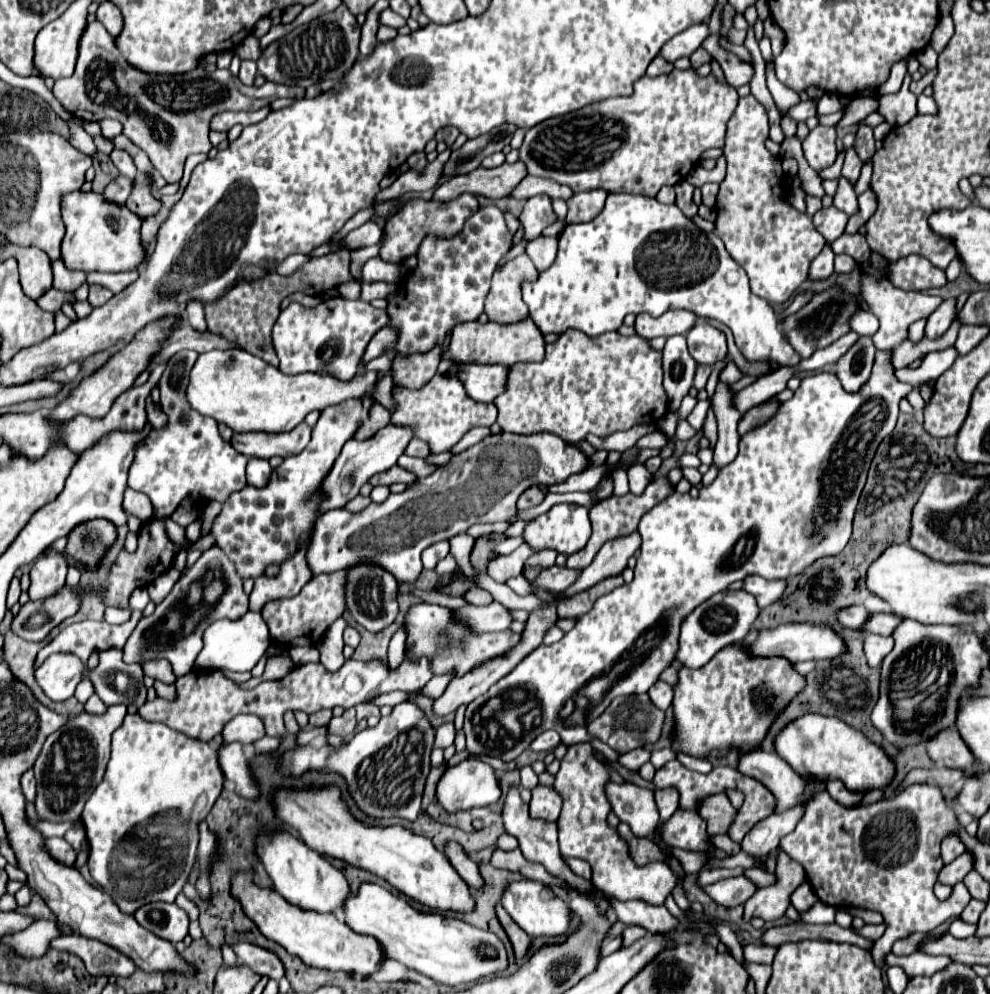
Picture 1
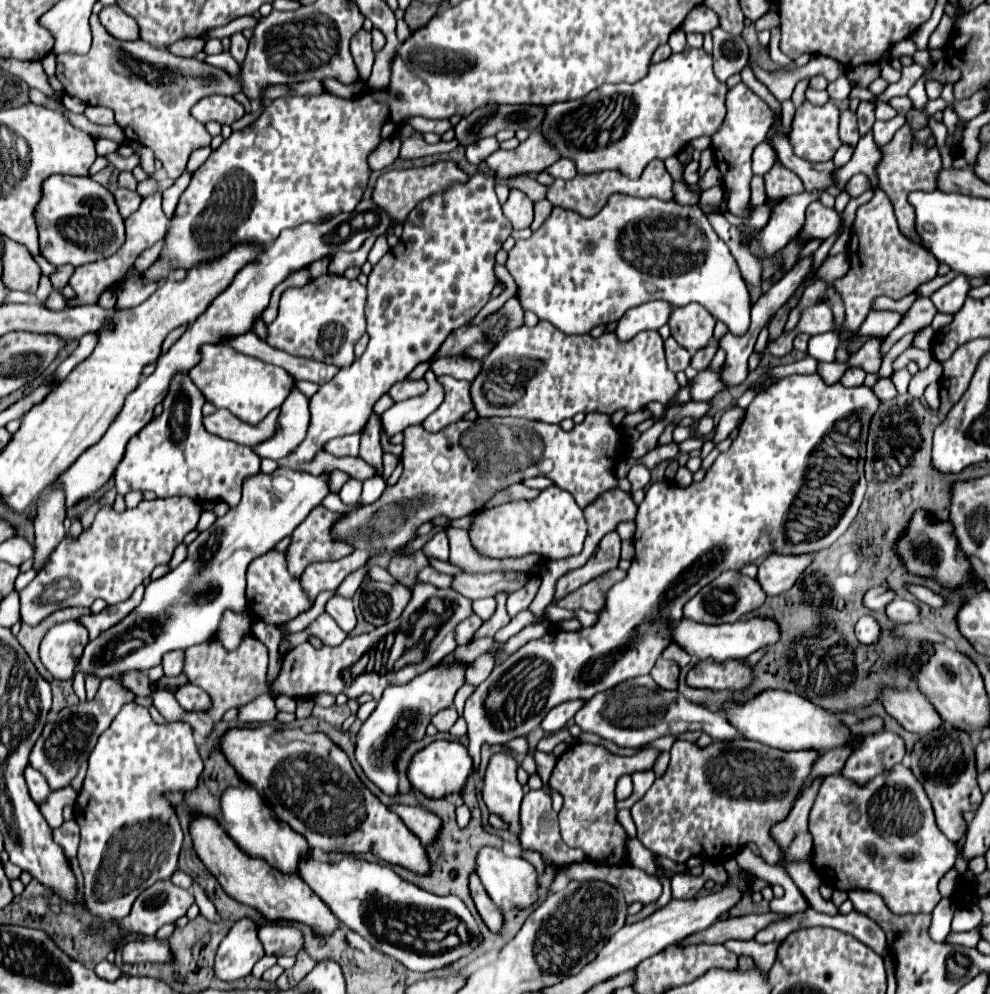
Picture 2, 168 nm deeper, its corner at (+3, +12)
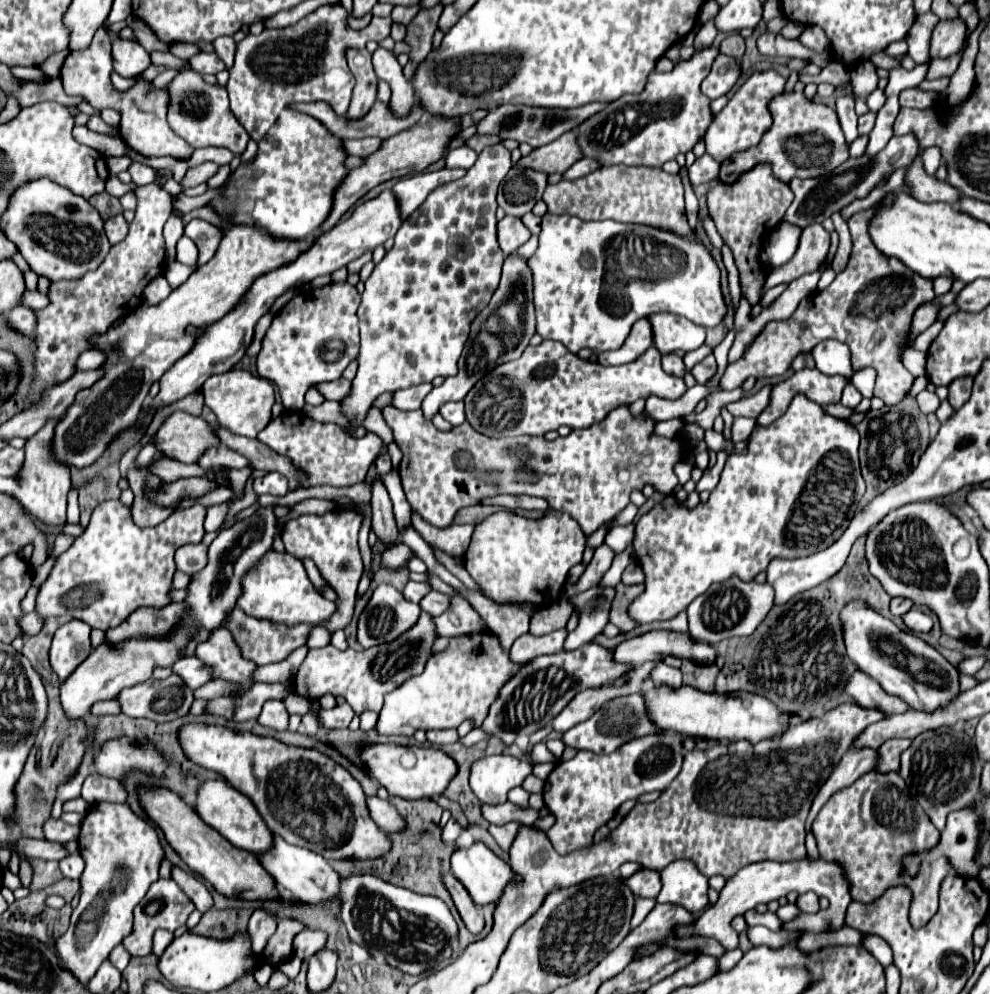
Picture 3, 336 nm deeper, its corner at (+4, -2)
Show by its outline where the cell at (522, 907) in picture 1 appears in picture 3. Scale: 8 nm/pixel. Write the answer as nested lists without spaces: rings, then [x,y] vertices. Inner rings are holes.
[[[476,842],[470,848],[456,848],[450,858],[450,870],[478,906],[496,902],[500,890],[508,884],[508,878],[512,878],[510,866],[482,842]]]

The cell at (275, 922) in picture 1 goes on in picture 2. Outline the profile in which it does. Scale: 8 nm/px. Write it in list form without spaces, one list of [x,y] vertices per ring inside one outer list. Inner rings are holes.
[[[197,816],[191,824],[191,836],[197,856],[207,866],[207,870],[217,878],[221,888],[237,902],[261,912],[265,920],[301,922],[313,928],[317,936],[333,936],[337,930],[343,928],[343,924],[337,920],[337,916],[333,916],[329,906],[299,876],[285,876],[269,868],[269,864],[265,864],[263,860],[245,856],[245,852],[237,848],[237,844],[219,826],[217,820],[211,820],[207,816]]]

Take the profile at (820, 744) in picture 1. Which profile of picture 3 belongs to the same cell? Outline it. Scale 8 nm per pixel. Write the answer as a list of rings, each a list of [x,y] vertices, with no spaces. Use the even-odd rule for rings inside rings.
[[[654,686],[652,690],[644,692],[644,702],[648,708],[648,718],[652,724],[656,724],[660,730],[674,730],[686,736],[698,736],[698,738],[714,738],[714,740],[750,740],[758,742],[760,738],[772,738],[772,734],[780,734],[784,726],[778,724],[778,710],[772,706],[766,698],[760,698],[758,694],[748,694],[748,692],[702,692],[694,686],[680,686],[680,688],[670,688],[670,686]]]

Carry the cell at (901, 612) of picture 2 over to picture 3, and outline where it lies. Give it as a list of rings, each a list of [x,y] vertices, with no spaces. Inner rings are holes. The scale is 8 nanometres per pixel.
[[[918,608],[910,610],[902,618],[904,618],[908,630],[914,630],[914,632],[930,632],[932,630],[932,618],[928,614],[924,614],[922,610],[918,610]]]

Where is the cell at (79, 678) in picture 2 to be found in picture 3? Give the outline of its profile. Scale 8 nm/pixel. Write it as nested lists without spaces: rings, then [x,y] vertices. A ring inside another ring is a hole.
[[[114,700],[100,701],[92,705],[90,712],[88,712],[88,714],[86,714],[84,718],[88,718],[88,716],[99,716],[107,714],[117,715],[120,714],[120,712],[121,712],[120,705],[117,701]]]

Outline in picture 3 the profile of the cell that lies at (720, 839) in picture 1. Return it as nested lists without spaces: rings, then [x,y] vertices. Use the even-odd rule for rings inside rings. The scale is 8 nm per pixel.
[[[850,748],[844,758],[840,760],[840,764],[836,766],[836,770],[830,774],[828,782],[824,782],[824,786],[820,788],[820,792],[816,794],[814,798],[814,804],[810,808],[810,816],[808,816],[808,822],[806,822],[806,828],[812,826],[818,810],[828,802],[828,798],[844,788],[844,786],[850,786],[856,778],[860,778],[864,772],[870,772],[874,770],[874,766],[878,764],[878,750],[874,748]]]

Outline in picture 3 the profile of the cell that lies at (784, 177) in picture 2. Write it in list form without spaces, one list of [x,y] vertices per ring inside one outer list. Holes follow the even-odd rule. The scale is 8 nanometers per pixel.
[[[756,166],[756,170],[750,170],[746,174],[742,174],[736,182],[732,184],[714,184],[708,194],[706,194],[706,204],[708,204],[708,212],[710,218],[716,224],[718,234],[722,236],[722,240],[726,242],[726,246],[732,250],[736,268],[740,272],[740,288],[742,288],[742,296],[750,302],[750,306],[756,306],[762,298],[762,288],[766,282],[766,268],[762,264],[760,252],[762,246],[766,242],[768,232],[772,232],[784,212],[788,210],[788,206],[792,204],[794,194],[790,190],[790,186],[784,186],[782,182],[776,182],[776,178],[772,178],[772,172],[768,170],[768,166]]]

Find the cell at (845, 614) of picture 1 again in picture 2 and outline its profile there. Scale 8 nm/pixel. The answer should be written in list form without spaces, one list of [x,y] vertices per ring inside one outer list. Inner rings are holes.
[[[877,586],[877,588],[871,588],[863,596],[863,606],[869,608],[869,610],[883,610],[885,604],[889,604],[893,598],[895,598],[895,592],[891,588]]]

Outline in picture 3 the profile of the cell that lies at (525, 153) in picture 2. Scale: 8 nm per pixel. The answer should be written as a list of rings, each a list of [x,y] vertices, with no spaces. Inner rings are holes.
[[[576,132],[562,134],[556,142],[536,148],[530,156],[524,156],[518,166],[528,166],[534,170],[542,170],[546,174],[560,172],[564,174],[574,162],[582,158],[582,150],[576,142]]]

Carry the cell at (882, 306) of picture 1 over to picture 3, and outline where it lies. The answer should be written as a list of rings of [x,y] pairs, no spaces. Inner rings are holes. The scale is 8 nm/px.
[[[764,386],[762,390],[758,390],[752,396],[744,396],[736,402],[730,402],[726,408],[732,416],[748,416],[748,418],[756,418],[768,404],[770,400],[770,386]]]

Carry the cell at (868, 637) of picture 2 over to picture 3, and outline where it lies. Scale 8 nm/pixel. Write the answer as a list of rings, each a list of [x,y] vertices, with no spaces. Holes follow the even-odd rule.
[[[852,600],[840,610],[840,626],[848,658],[872,676],[888,694],[902,698],[914,710],[936,710],[958,694],[956,668],[928,642],[900,630],[892,620],[874,612],[866,602]]]

